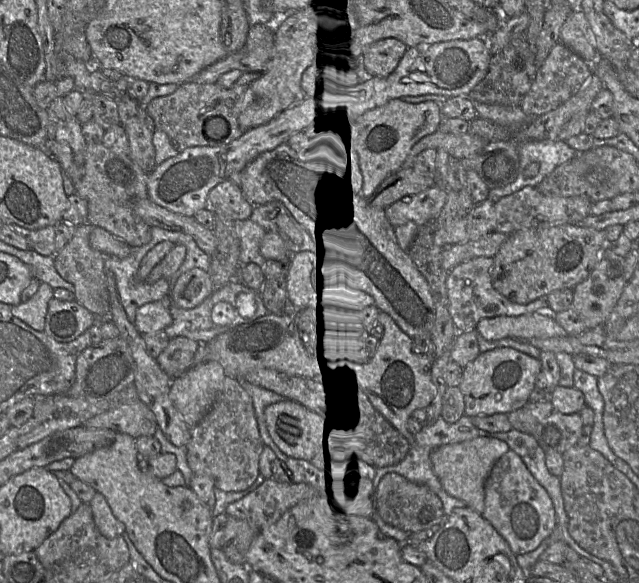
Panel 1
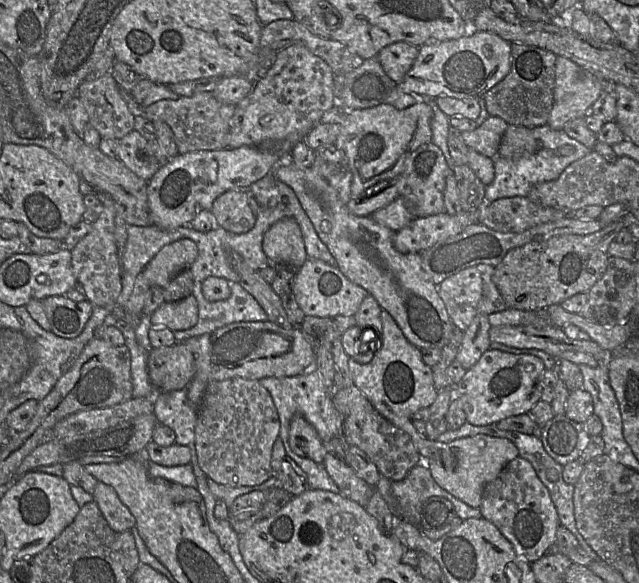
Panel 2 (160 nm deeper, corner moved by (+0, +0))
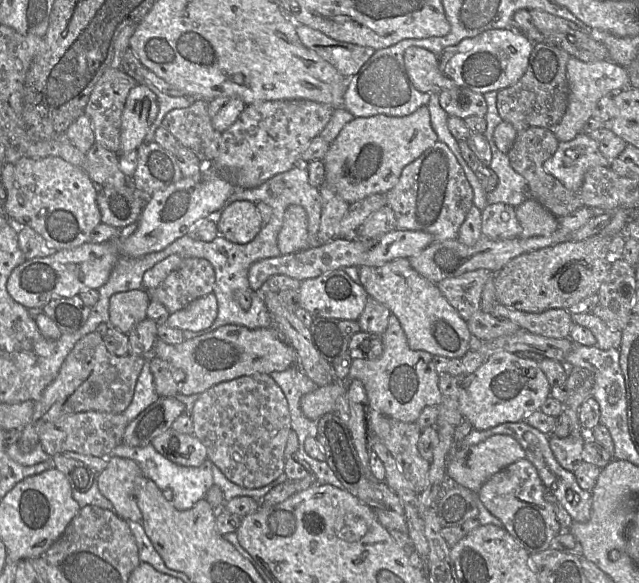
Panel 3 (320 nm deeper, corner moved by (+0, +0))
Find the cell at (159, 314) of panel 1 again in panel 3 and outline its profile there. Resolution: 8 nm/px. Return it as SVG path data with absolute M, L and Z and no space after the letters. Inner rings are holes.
M208 295L192 301L184 309L170 313L165 324L181 330L198 331L210 327L218 314L216 295Z

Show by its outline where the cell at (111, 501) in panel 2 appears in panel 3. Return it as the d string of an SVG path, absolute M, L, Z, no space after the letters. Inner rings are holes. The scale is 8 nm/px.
M109 456L108 466L97 474L96 480L98 489L113 505L113 511L124 520L141 522L142 513L136 501L136 488L138 478L142 475L139 465L131 459L117 456Z

